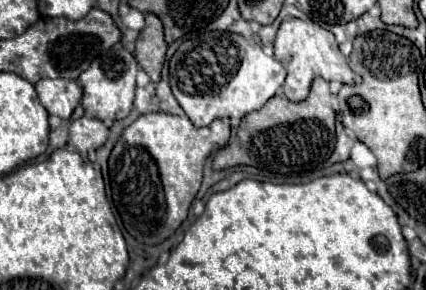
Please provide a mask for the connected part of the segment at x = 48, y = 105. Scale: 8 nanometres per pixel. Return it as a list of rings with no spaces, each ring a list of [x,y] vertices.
[[[41,79],[37,85],[37,95],[41,105],[49,115],[69,119],[73,109],[79,105],[83,89],[75,79]]]

